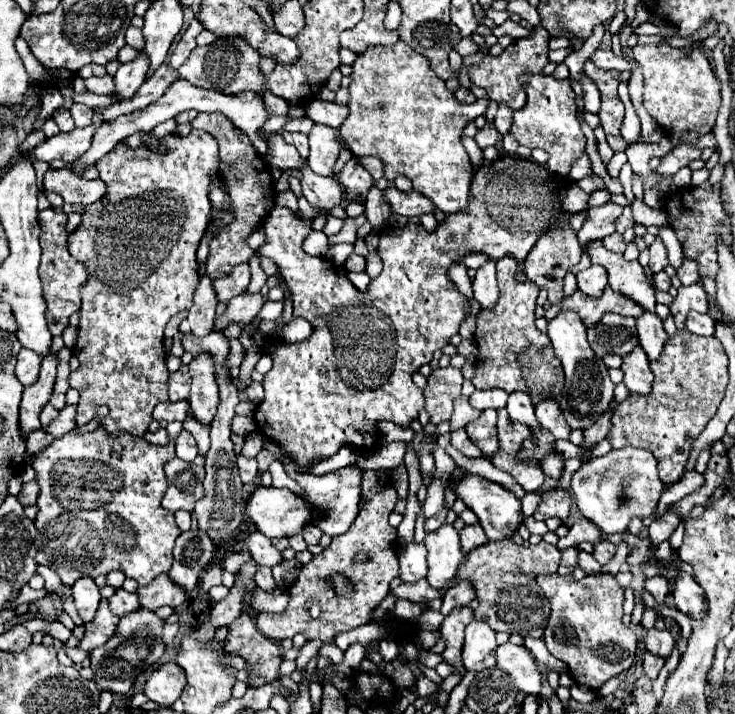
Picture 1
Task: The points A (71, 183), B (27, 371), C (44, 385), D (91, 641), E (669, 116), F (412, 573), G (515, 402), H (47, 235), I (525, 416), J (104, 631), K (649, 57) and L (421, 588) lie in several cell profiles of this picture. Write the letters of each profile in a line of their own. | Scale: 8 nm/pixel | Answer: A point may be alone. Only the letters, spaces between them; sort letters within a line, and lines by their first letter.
A
B
C
D J
E K
F
G I
H
L

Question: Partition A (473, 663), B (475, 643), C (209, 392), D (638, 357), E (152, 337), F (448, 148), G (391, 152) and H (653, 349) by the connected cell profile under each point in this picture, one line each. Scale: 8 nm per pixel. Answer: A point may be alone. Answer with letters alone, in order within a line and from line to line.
A B
C
D
E
F G
H

